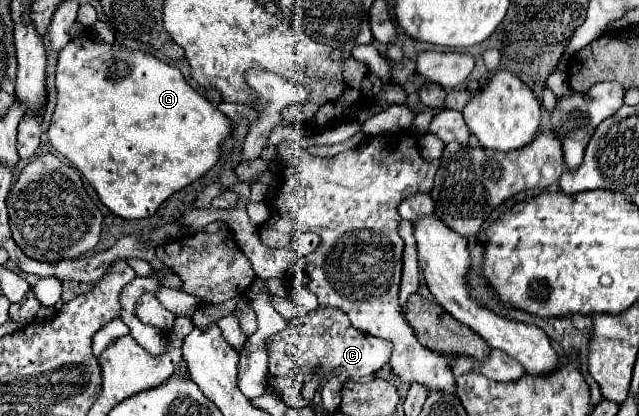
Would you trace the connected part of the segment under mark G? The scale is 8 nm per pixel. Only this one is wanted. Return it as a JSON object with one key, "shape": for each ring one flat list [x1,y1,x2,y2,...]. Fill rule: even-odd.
{"shape":[[85,28,85,32,77,38,73,38,61,52,59,52,59,60,57,60,57,72,55,72,55,86,57,86,57,106,49,124,49,142,51,146,61,152,87,180,89,184,95,188,95,192,99,194,101,202,117,216,127,218,127,220,139,220,139,218,147,218,151,214,155,214,157,206,161,206,173,192,185,188,187,184,195,182,197,178,201,178,209,168,215,166,215,162,219,160,219,150,221,150,221,142,227,138,227,134,231,132,231,124,227,120,225,114,221,114,207,98,203,98,199,92,195,92,183,78,181,70,175,66,169,66,161,60,157,60,153,54,141,52,141,50,133,50,133,48,125,48,119,44,101,44,91,36,91,30]]}

